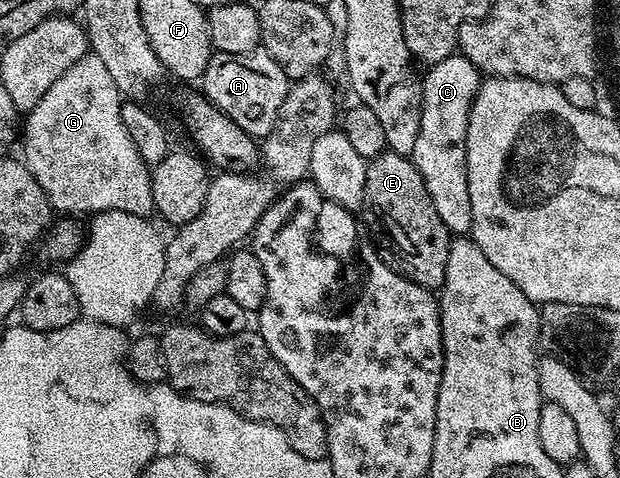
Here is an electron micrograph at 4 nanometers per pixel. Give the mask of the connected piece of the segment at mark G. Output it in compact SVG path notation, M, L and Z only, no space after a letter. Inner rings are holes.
M87 53L72 69L40 97L30 112L27 112L22 125L20 144L24 156L22 161L36 177L40 189L50 199L51 208L58 211L75 211L78 215L93 216L100 211L123 211L129 215L149 216L154 211L151 168L140 157L128 129L124 129L122 104L124 96L119 91L112 73L108 73L104 61L92 53Z

